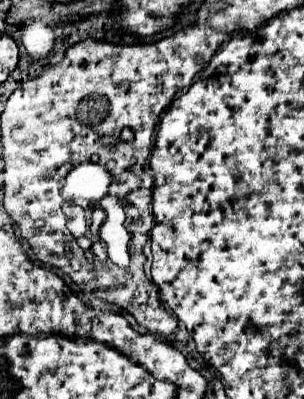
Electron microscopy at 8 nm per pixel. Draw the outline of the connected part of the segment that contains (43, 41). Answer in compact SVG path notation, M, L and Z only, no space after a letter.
M33 22L23 30L23 46L33 60L43 60L55 46L55 34L47 24Z

